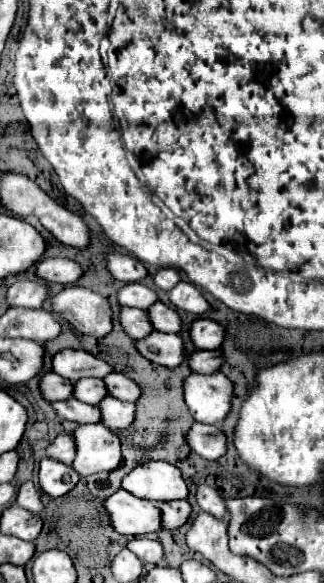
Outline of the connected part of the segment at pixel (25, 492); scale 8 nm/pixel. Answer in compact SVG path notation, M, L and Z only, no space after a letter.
M27 481L21 485L19 495L17 495L17 505L21 505L23 509L27 509L31 513L41 513L45 509L45 505L41 501L41 491L33 481Z

